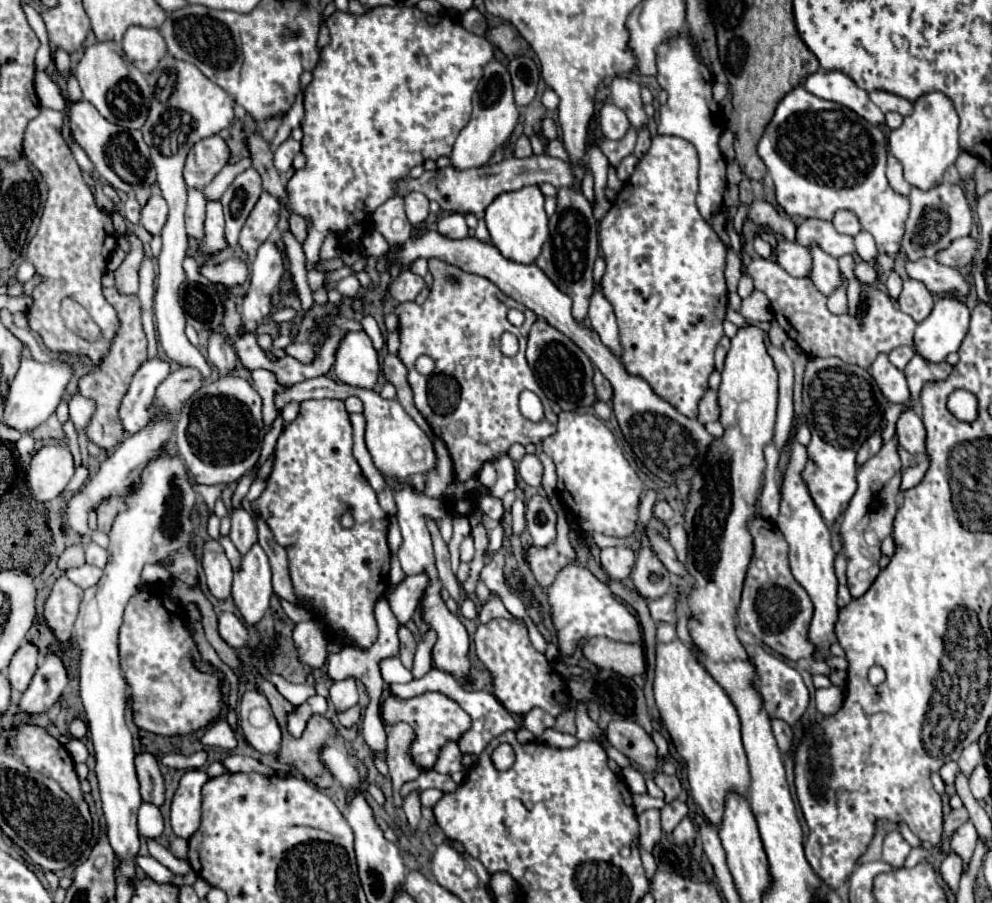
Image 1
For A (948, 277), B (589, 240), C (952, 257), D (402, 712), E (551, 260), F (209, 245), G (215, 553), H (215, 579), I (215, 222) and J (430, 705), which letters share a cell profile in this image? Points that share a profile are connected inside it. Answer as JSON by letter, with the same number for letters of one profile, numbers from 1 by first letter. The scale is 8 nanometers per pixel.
{"A":1,"B":2,"C":3,"D":4,"E":2,"F":5,"G":6,"H":6,"I":5,"J":4}

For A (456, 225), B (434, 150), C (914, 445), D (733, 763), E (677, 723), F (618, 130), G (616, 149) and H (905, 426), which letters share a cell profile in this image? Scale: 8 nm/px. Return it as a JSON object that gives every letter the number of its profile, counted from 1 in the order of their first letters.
{"A":1,"B":2,"C":3,"D":4,"E":4,"F":5,"G":6,"H":3}

